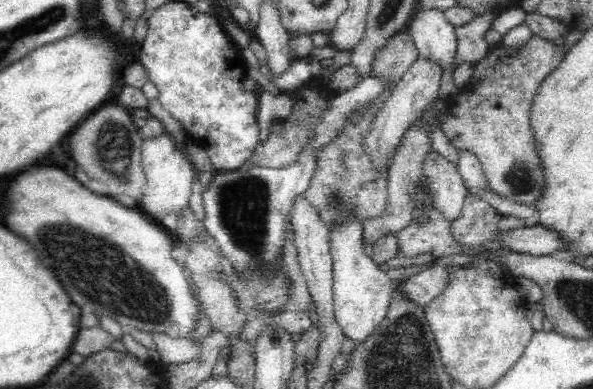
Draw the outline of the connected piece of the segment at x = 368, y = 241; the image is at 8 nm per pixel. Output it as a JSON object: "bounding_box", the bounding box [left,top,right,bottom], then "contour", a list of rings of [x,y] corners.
{"bounding_box":[363,121,432,251],"contour":[[[413,121],[401,138],[401,144],[392,158],[388,178],[388,199],[386,209],[382,210],[380,217],[364,218],[363,225],[363,246],[368,251],[371,245],[387,233],[397,233],[412,224],[412,196],[414,195],[414,183],[421,178],[424,160],[432,150],[431,139],[426,131]]]}

